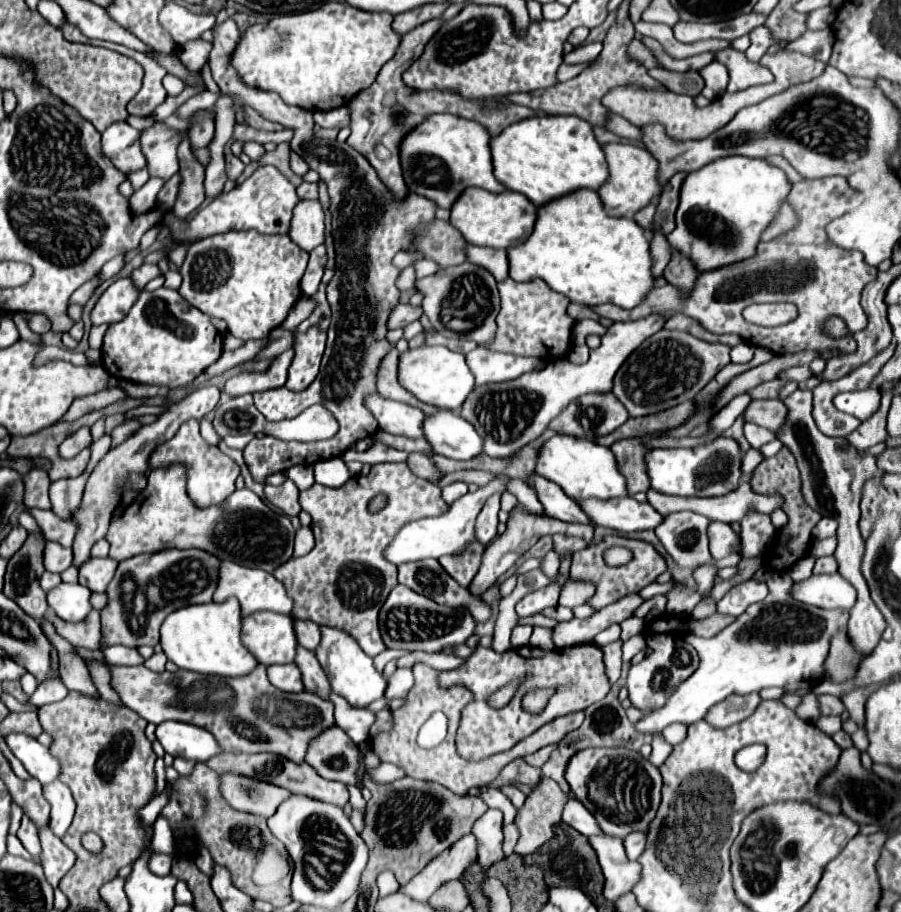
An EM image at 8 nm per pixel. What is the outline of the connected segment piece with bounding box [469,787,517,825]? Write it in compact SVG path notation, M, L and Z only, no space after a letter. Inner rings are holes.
M479 787L479 789L471 789L469 793L471 793L471 795L475 793L477 797L481 797L489 807L501 809L503 815L505 815L505 817L503 817L503 825L513 823L517 811L515 811L515 807L511 805L511 801L509 801L509 799L507 799L499 789L495 789L495 787Z

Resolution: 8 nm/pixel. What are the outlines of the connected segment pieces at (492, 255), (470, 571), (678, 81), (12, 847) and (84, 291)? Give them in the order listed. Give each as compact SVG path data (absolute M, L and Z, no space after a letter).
M467 245L467 259L471 263L483 265L489 273L495 275L497 281L503 281L509 273L509 259L505 249L489 249L489 247L477 247L477 245Z
M471 541L467 545L467 549L463 553L457 555L443 555L439 559L439 563L443 565L443 569L463 587L469 587L473 577L479 571L479 563L481 563L481 555L483 555L483 545L479 541Z
M659 67L659 69L649 69L649 75L653 79L657 79L657 81L661 81L669 91L681 93L681 95L697 97L703 91L703 87L705 87L705 81L699 75L699 71L675 73L675 71L667 71L667 69Z
M9 835L9 837L7 837L7 853L19 855L19 857L23 857L23 859L33 859L33 857L29 857L29 851L21 845L21 841L19 841L15 835Z
M93 277L91 281L87 281L85 285L81 285L73 295L71 295L71 303L77 303L77 305L85 305L87 299L91 297L93 289L97 287L97 277Z

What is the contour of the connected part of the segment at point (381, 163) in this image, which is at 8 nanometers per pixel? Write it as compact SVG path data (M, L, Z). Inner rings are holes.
M439 19L429 21L427 25L421 25L417 29L413 29L411 33L403 35L397 53L393 55L393 59L387 61L387 65L383 65L383 69L379 71L375 83L367 89L363 89L361 93L357 93L351 101L351 135L347 139L347 143L357 149L359 153L363 153L369 163L377 169L381 181L385 185L389 185L389 189L393 189L393 193L397 195L405 195L407 187L403 181L403 169L401 169L401 159L399 159L399 145L401 141L407 137L407 133L411 133L417 125L421 125L431 113L451 113L457 117L465 117L465 119L475 119L481 125L485 125L485 129L489 131L491 137L497 137L505 127L509 127L511 123L523 121L529 115L537 115L533 109L517 105L513 101L509 101L507 97L491 97L489 101L495 101L497 107L485 107L487 99L465 99L463 95L455 93L455 91L415 91L409 85L403 83L401 75L403 71L423 53L423 45L437 33L437 29L441 27ZM377 153L391 153L387 159L381 159Z

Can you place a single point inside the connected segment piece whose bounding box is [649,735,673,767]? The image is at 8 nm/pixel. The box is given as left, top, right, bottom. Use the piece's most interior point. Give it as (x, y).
(661, 750)

